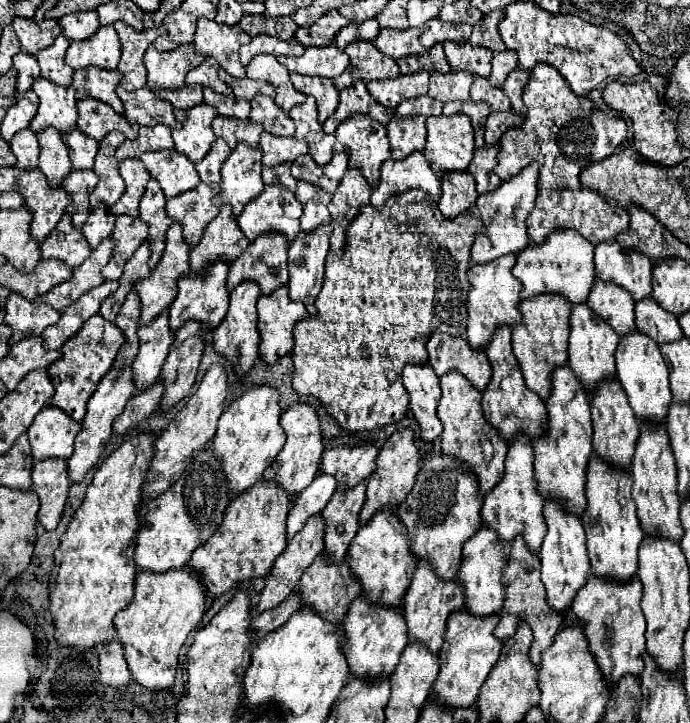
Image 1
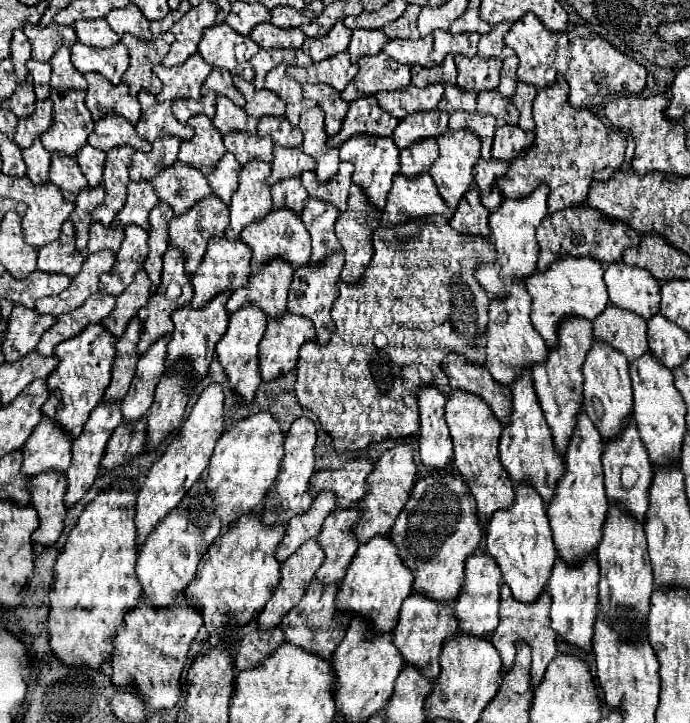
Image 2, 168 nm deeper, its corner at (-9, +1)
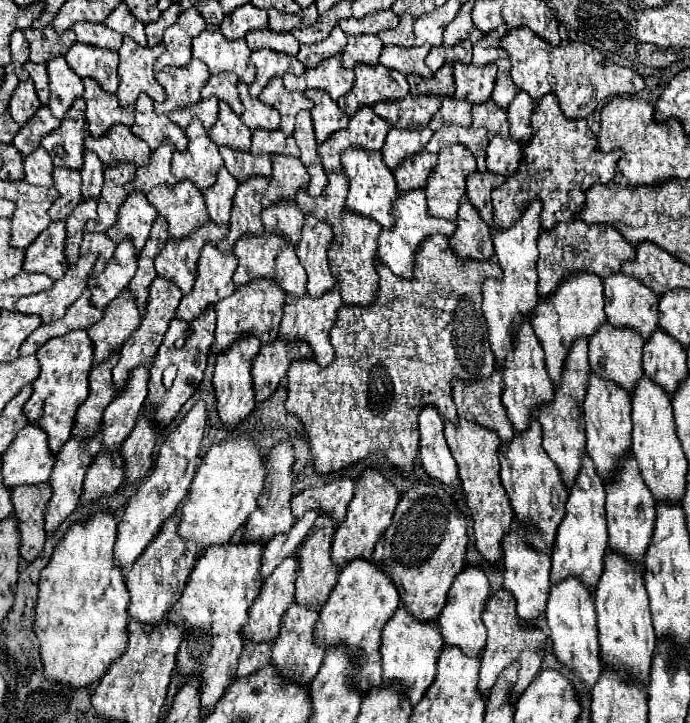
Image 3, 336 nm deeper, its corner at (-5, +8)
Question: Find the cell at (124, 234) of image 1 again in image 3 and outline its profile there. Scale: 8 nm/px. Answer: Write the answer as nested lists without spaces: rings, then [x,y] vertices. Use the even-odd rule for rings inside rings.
[[[128,238],[118,244],[114,256],[106,264],[104,272],[96,278],[88,280],[88,290],[92,292],[92,304],[98,308],[106,308],[134,278],[136,274],[136,248]]]

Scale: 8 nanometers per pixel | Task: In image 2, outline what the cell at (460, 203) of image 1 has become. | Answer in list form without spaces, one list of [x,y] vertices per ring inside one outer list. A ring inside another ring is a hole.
[[[470,189],[466,197],[460,201],[450,225],[458,233],[464,235],[480,235],[480,237],[490,237],[490,227],[488,227],[488,209],[480,203],[480,195],[476,189]]]

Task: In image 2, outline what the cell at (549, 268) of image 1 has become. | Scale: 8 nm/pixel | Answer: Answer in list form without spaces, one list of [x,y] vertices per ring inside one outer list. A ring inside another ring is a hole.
[[[560,257],[552,263],[548,271],[538,271],[528,277],[528,293],[532,297],[532,325],[548,345],[548,349],[558,347],[556,331],[566,317],[582,317],[594,321],[608,305],[608,293],[604,285],[604,267],[598,261],[588,261],[588,257]]]

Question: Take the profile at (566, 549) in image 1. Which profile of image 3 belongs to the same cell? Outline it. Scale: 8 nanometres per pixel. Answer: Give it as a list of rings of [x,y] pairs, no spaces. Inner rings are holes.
[[[568,576],[550,586],[550,596],[548,596],[548,606],[546,606],[546,624],[550,628],[554,654],[558,656],[558,660],[574,668],[578,676],[584,680],[584,684],[592,688],[602,672],[602,662],[600,662],[594,598],[580,578]]]

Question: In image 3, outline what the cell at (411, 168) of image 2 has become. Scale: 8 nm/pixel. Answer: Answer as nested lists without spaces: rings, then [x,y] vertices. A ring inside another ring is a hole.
[[[422,150],[416,154],[416,158],[404,158],[400,166],[394,170],[394,178],[398,184],[398,190],[414,190],[414,188],[424,188],[428,174],[436,166],[436,154],[428,154]]]

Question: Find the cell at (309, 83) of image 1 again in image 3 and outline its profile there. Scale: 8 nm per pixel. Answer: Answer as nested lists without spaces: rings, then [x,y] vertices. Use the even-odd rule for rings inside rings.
[[[306,90],[304,94],[314,102],[312,120],[318,144],[322,144],[332,132],[348,126],[348,116],[336,102],[332,102],[332,98],[328,98],[328,94],[324,94],[322,90]]]

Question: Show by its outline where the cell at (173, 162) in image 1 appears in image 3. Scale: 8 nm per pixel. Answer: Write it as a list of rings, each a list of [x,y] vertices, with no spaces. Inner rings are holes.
[[[178,182],[174,186],[154,186],[148,192],[148,202],[166,216],[168,232],[174,238],[188,236],[194,228],[208,220],[204,196],[192,182]]]

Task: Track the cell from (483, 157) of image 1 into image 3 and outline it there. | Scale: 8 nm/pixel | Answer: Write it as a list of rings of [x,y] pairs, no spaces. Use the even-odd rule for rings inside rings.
[[[476,170],[476,172],[470,174],[468,180],[466,180],[468,200],[478,208],[480,216],[482,216],[488,224],[490,224],[492,212],[494,212],[492,200],[490,200],[490,192],[492,192],[492,188],[504,184],[504,180],[506,180],[506,178],[504,178],[502,174],[492,174],[492,172],[488,172],[488,170],[486,170],[484,174],[480,174],[480,172]]]

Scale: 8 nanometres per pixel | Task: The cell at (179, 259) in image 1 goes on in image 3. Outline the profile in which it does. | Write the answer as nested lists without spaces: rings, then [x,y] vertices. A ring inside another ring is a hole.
[[[158,276],[154,278],[154,282],[150,286],[150,298],[148,298],[148,306],[146,306],[146,316],[142,318],[138,330],[134,330],[132,336],[124,342],[124,346],[120,350],[120,360],[112,370],[114,382],[118,386],[118,394],[120,394],[120,390],[122,390],[122,386],[124,386],[124,382],[126,382],[126,378],[128,378],[132,368],[136,368],[140,364],[146,364],[146,362],[152,364],[152,360],[156,356],[156,350],[158,350],[166,330],[168,330],[170,320],[176,316],[176,308],[180,304],[180,300],[182,300],[182,290],[176,288],[174,282],[168,282],[168,278],[158,278]]]

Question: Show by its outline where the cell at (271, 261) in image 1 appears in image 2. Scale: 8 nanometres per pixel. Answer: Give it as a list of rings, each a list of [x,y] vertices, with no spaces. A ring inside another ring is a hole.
[[[272,261],[272,265],[264,265],[264,269],[260,273],[256,273],[256,277],[250,275],[246,287],[242,287],[230,295],[230,299],[226,303],[226,311],[232,315],[246,305],[256,305],[258,309],[262,309],[266,313],[268,319],[278,319],[286,311],[286,297],[288,297],[290,283],[292,283],[292,269],[288,269],[288,265],[284,265],[284,261]]]

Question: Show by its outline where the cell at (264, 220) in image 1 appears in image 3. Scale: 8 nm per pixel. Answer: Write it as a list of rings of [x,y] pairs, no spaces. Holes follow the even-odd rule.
[[[264,232],[262,236],[246,234],[236,242],[234,254],[238,256],[238,268],[234,278],[238,286],[254,278],[274,278],[284,288],[286,294],[294,296],[306,294],[306,270],[304,266],[300,266],[300,260],[296,258],[296,246],[292,246],[282,234],[268,234],[268,232]]]

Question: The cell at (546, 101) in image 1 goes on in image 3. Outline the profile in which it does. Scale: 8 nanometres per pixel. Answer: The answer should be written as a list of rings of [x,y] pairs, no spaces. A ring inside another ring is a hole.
[[[554,94],[542,96],[532,112],[534,136],[524,144],[524,156],[516,174],[508,176],[506,182],[492,190],[494,220],[492,226],[508,228],[516,222],[522,210],[536,196],[544,204],[542,228],[550,230],[556,222],[572,220],[584,206],[584,192],[594,184],[608,184],[616,174],[616,164],[622,158],[622,150],[616,148],[604,154],[598,148],[598,136],[588,128],[584,118],[568,120]]]

